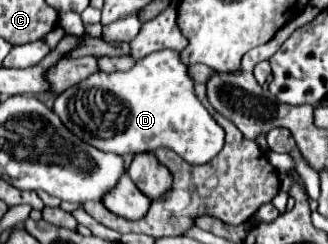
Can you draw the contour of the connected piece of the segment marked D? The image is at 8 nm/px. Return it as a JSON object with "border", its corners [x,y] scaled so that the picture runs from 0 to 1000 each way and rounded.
{"border":[[[521,201],[473,209],[412,258],[405,283],[369,299],[284,299],[259,332],[235,348],[235,365],[210,357],[198,365],[168,430],[162,455],[180,471],[180,488],[259,586],[296,602],[302,619],[338,619],[357,635],[381,627],[442,627],[473,619],[485,602],[515,602],[540,635],[552,635],[582,676],[619,676],[637,668],[680,602],[686,537],[649,496],[649,480],[631,463],[631,447],[607,422],[607,406],[588,389],[588,332],[570,299],[570,275],[552,258],[546,217]]]}

